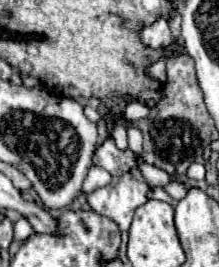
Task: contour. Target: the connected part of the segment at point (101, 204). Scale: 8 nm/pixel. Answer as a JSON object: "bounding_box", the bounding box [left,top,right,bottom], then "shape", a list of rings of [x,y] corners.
{"bounding_box":[86,138,150,232],"shape":[[[106,138],[102,142],[102,146],[96,150],[94,154],[94,164],[108,170],[112,174],[112,182],[108,186],[102,186],[90,194],[86,194],[86,202],[88,206],[102,214],[102,216],[108,216],[110,220],[114,220],[122,232],[128,232],[130,228],[130,222],[132,222],[132,216],[136,212],[138,206],[142,206],[148,198],[146,198],[146,192],[150,190],[140,168],[138,168],[138,158],[132,150],[120,150],[116,144],[114,144],[114,138]]]}

